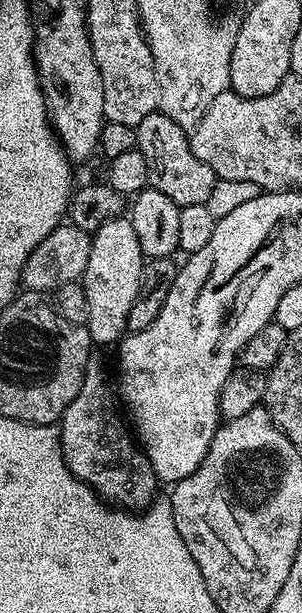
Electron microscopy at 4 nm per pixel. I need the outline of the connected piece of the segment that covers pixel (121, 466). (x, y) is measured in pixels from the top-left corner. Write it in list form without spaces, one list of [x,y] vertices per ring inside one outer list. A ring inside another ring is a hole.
[[[98,357],[90,358],[80,393],[60,420],[62,456],[70,472],[97,491],[107,504],[118,509],[145,509],[155,502],[160,480],[124,419],[122,424],[114,412],[116,391],[110,388],[110,379],[112,383],[111,372],[106,372]]]

